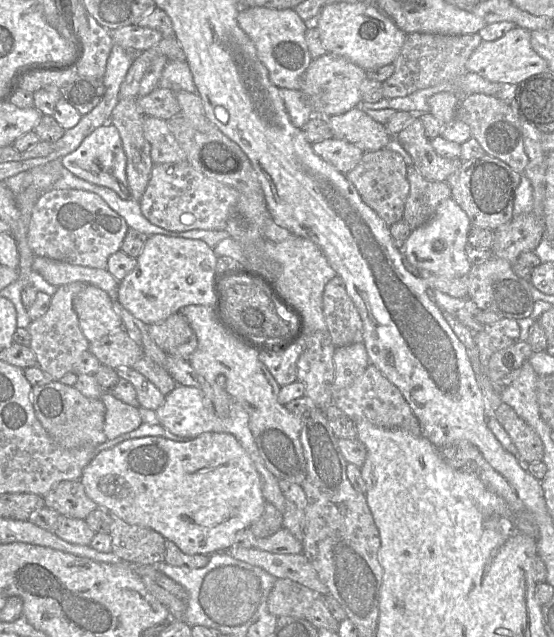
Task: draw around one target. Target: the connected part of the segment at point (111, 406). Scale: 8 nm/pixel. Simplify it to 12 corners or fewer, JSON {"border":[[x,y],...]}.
{"border":[[103,391],[107,439],[142,424],[138,407]]}

